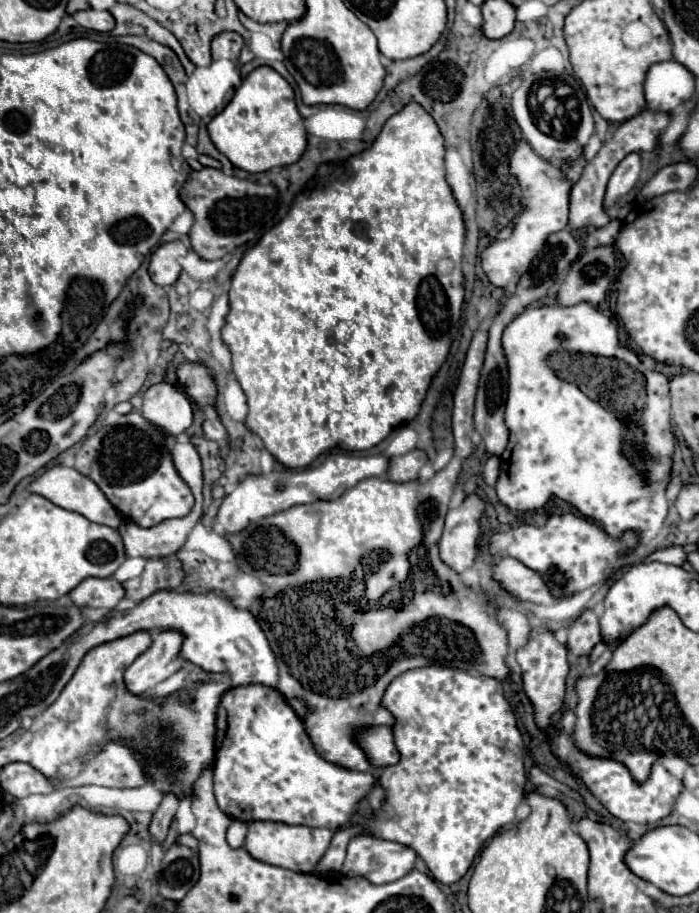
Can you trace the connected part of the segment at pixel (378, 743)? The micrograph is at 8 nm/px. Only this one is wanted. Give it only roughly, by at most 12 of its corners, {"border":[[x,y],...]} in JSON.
{"border":[[389,726],[365,730],[359,744],[373,766],[399,760]]}

